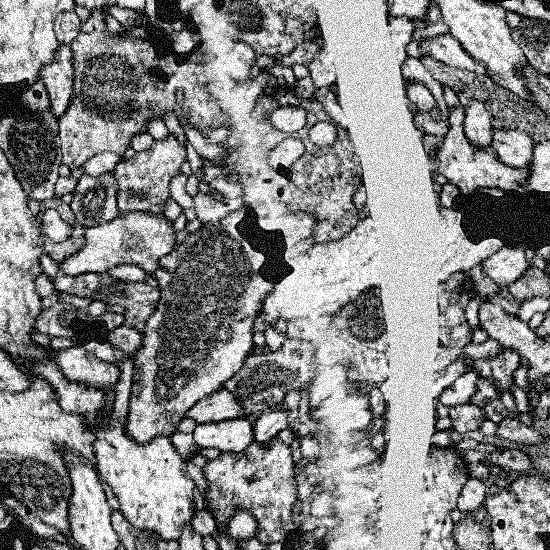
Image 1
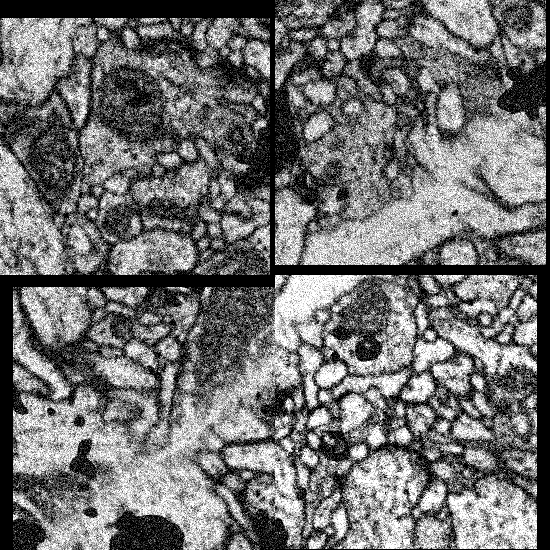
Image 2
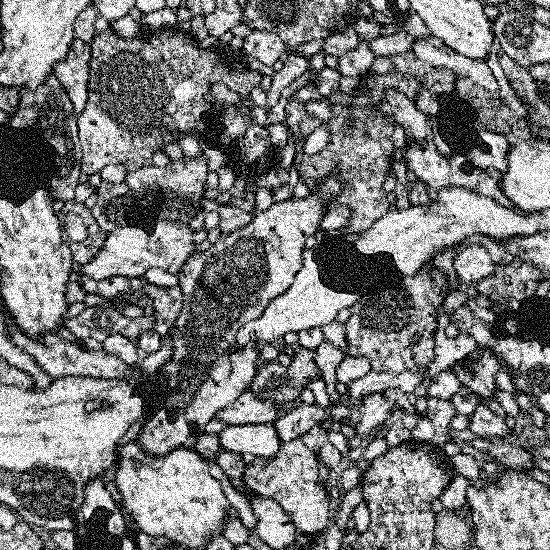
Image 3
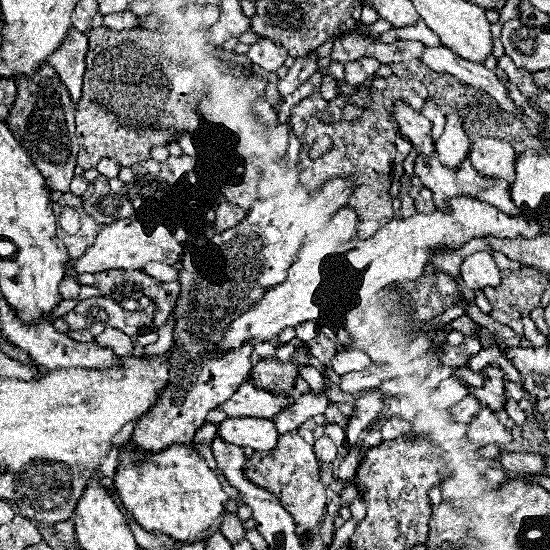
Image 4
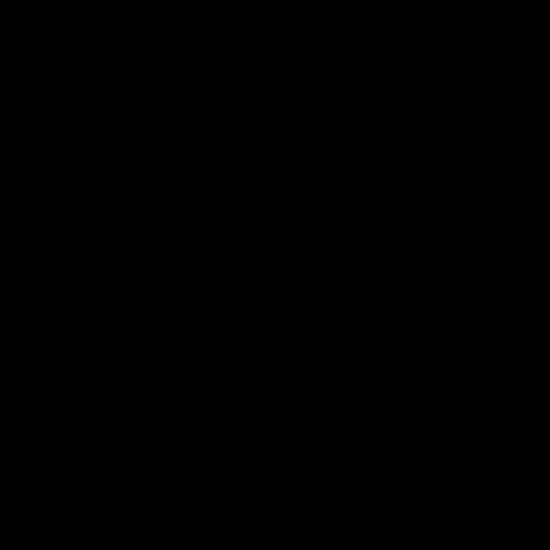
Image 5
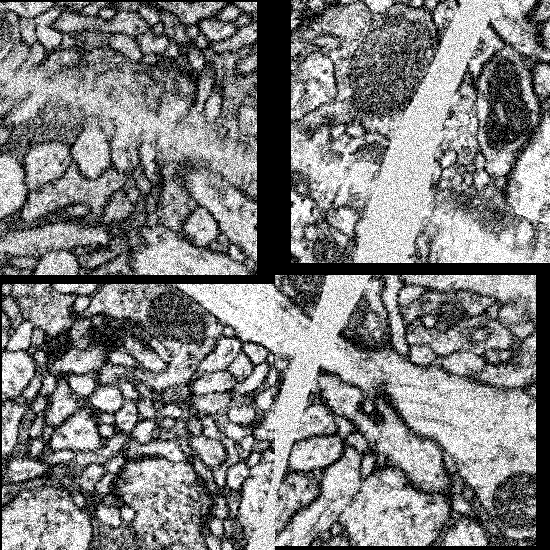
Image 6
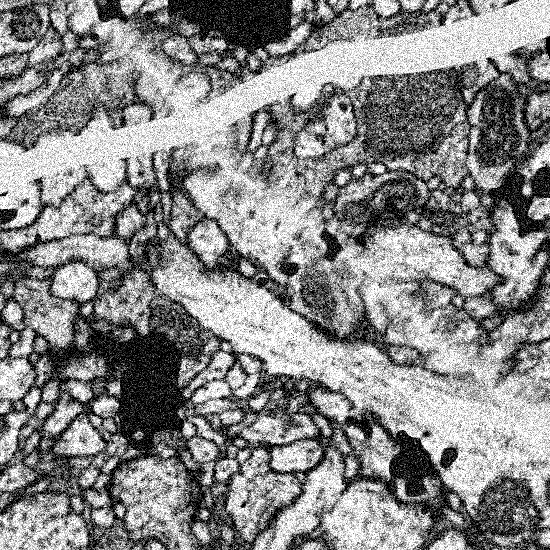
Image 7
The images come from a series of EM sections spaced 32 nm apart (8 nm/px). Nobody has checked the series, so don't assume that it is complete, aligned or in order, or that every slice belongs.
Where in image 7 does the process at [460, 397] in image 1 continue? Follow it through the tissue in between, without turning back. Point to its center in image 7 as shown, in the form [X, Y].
[105, 406]

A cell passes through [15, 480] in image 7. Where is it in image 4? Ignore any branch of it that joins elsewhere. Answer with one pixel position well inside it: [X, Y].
[531, 464]

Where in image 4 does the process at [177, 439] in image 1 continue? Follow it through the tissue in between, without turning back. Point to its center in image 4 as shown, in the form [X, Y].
[204, 435]

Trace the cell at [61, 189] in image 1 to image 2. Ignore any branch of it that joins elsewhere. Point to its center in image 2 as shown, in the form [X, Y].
[87, 202]

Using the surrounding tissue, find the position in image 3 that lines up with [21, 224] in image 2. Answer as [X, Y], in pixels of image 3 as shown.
[19, 212]

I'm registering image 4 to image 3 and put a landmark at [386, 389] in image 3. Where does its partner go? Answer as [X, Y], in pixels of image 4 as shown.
[385, 381]

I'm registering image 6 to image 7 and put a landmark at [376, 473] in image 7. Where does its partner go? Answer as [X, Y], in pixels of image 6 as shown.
[392, 466]

